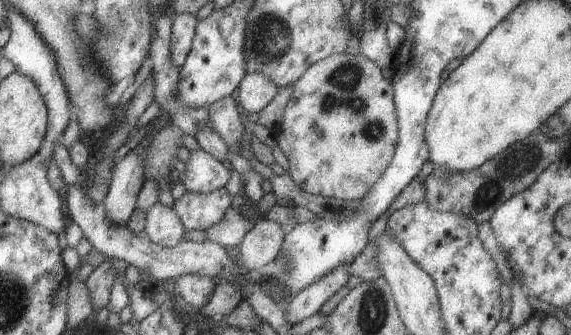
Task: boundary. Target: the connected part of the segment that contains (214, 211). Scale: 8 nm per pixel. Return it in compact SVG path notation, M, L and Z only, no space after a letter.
M218 188L206 194L184 192L174 200L174 212L178 215L185 230L206 230L224 216L228 206L228 194L225 188Z

